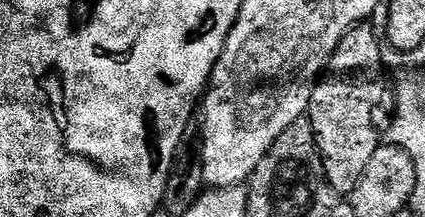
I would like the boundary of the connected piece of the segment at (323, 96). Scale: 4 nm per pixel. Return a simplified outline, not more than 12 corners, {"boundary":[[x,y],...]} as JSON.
{"boundary":[[370,24],[346,33],[308,111],[320,160],[353,194],[392,94]]}

